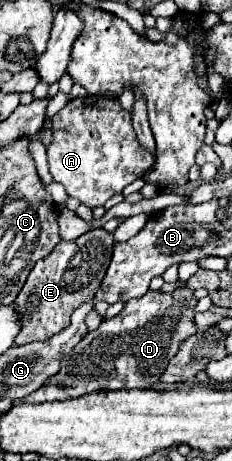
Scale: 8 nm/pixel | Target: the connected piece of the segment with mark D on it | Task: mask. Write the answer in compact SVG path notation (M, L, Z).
M185 286L171 292L171 294L161 294L161 292L147 292L147 296L141 296L139 300L129 300L121 314L117 314L111 320L103 320L101 326L93 332L87 332L83 340L63 356L61 360L61 370L47 380L39 390L35 390L31 396L27 396L29 404L39 404L39 402L53 402L53 400L65 400L69 396L81 396L93 390L121 390L121 388L139 388L147 390L153 388L159 382L159 376L165 372L169 360L179 352L181 342L185 342L189 336L197 332L197 326L193 322L195 318L195 304L197 300L193 298L193 290L187 290Z

